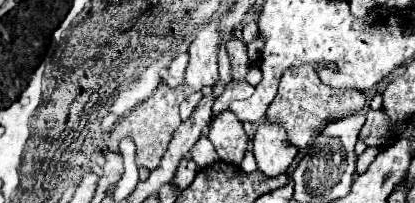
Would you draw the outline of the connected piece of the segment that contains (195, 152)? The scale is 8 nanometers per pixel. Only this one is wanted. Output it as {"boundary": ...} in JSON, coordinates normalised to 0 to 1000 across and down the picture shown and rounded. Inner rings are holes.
{"boundary":[[[484,670],[484,680],[470,700],[470,719],[460,729],[460,778],[475,798],[480,828],[494,828],[494,818],[504,818],[508,798],[523,798],[523,788],[528,788],[528,768],[523,768],[523,749],[518,749],[518,729],[508,719],[508,700],[504,700],[499,670]]]}

